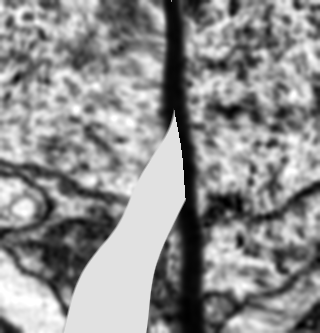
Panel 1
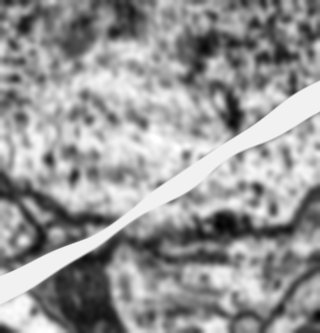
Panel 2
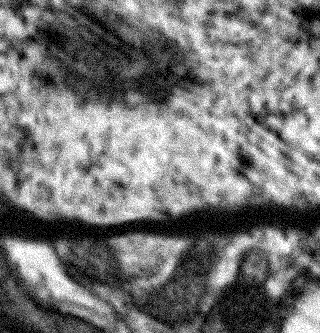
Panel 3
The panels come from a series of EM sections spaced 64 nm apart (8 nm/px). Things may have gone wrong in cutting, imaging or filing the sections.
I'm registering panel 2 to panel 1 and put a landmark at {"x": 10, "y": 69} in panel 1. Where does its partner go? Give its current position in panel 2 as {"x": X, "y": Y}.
{"x": 6, "y": 71}

